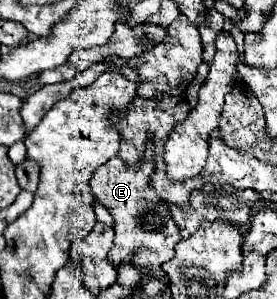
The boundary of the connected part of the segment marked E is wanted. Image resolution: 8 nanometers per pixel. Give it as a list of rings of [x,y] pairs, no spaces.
[[[148,147],[148,151],[144,151],[144,163],[140,169],[132,169],[120,157],[112,157],[108,163],[104,163],[100,169],[96,169],[90,179],[94,199],[98,203],[102,203],[108,209],[108,213],[114,217],[116,237],[114,237],[114,245],[108,253],[108,261],[114,267],[120,267],[120,263],[128,261],[128,263],[136,263],[136,267],[162,269],[162,263],[172,259],[176,243],[182,241],[180,229],[176,227],[176,223],[172,223],[172,219],[168,219],[168,215],[164,217],[160,231],[148,231],[148,227],[144,227],[144,223],[140,223],[140,211],[152,211],[152,207],[156,207],[156,211],[160,211],[160,215],[162,215],[162,209],[164,209],[164,203],[160,201],[156,191],[150,189],[150,185],[148,185],[150,173],[154,171],[152,155],[154,155],[152,147]]]

